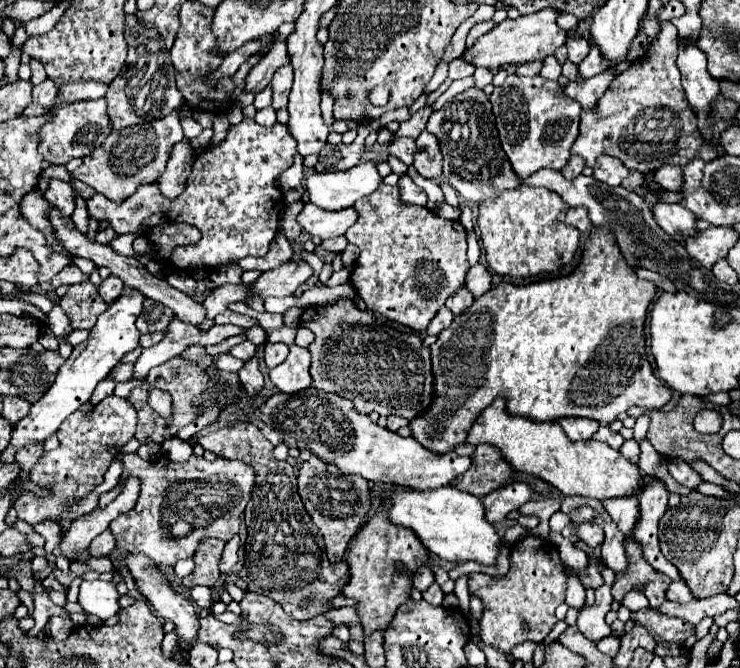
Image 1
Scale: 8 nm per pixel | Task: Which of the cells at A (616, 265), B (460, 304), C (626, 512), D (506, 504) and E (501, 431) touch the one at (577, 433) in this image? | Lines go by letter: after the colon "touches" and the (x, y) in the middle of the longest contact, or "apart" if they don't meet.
A: touches (580, 416)
B: apart
C: apart
D: apart
E: touches (568, 436)

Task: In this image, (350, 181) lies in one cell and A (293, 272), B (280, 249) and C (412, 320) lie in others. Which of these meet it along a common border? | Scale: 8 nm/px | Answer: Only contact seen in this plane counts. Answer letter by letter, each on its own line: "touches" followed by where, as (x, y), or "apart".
A: apart
B: apart
C: touches (369, 194)

